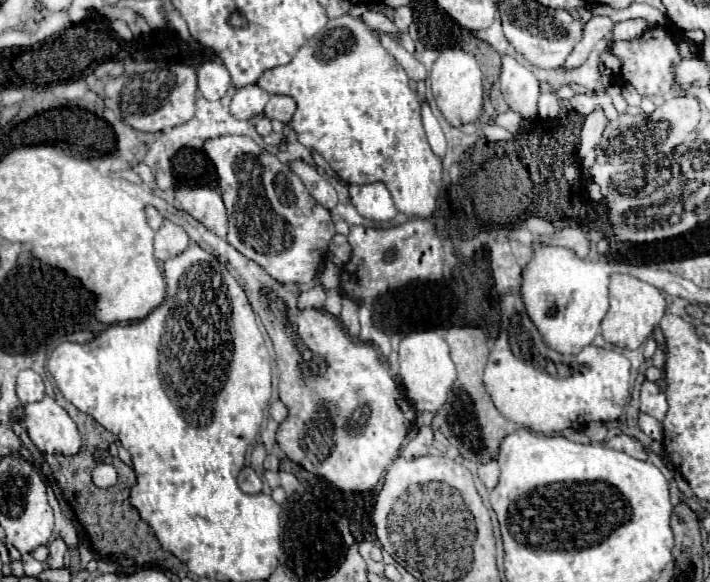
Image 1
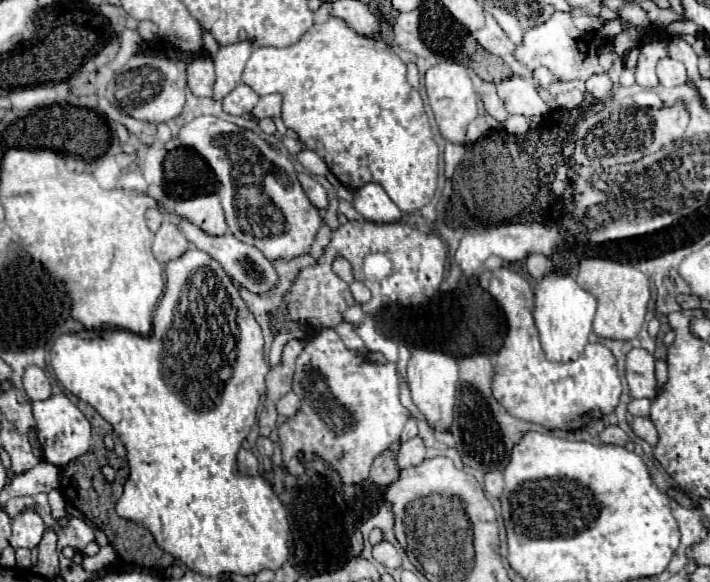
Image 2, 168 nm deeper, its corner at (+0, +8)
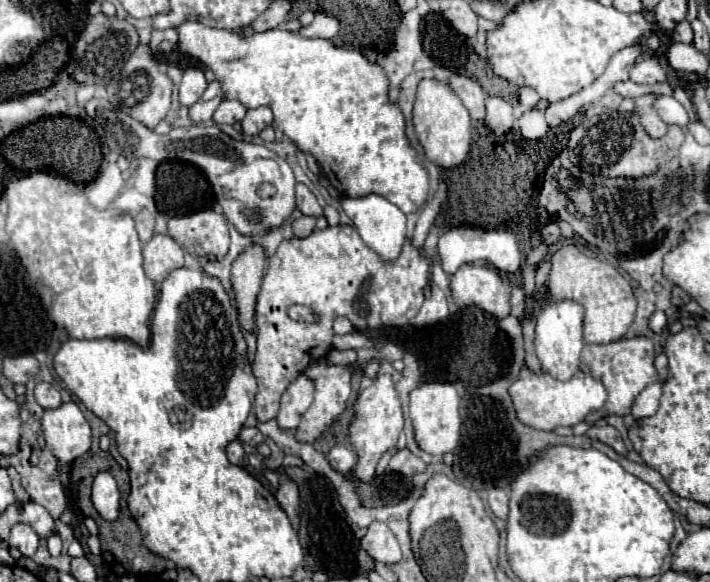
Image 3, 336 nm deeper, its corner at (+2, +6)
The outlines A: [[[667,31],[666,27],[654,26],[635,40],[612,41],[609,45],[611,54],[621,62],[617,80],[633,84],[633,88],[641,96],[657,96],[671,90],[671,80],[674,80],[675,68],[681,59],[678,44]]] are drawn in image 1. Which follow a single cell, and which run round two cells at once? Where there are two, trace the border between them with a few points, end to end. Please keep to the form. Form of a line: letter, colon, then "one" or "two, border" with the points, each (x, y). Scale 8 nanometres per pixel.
A: one

